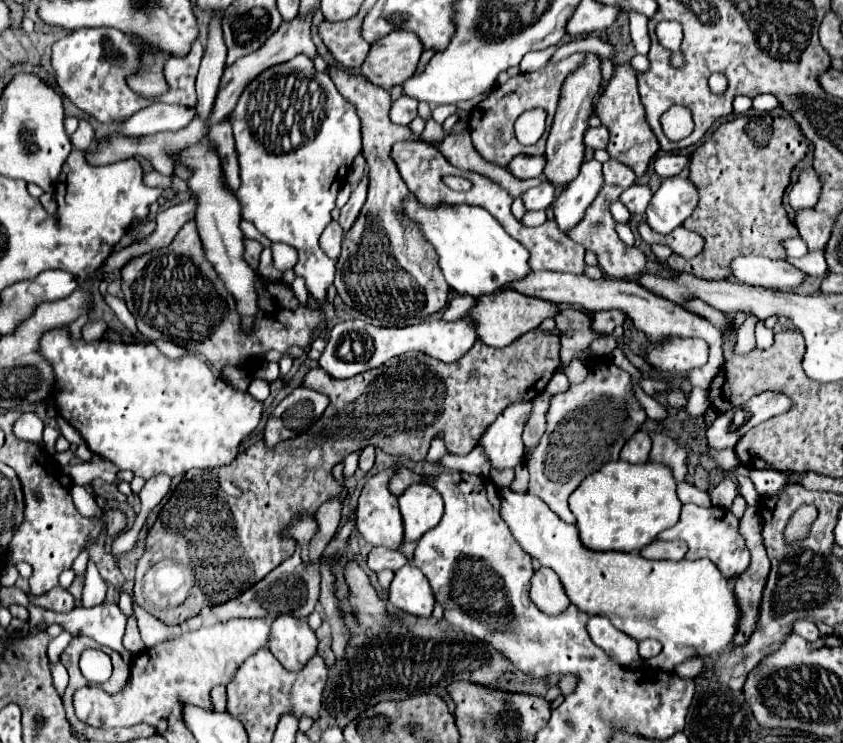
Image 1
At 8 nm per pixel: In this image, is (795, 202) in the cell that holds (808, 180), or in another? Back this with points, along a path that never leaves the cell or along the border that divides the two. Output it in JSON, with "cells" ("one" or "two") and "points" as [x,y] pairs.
{"cells":"one","points":[[805,194]]}

